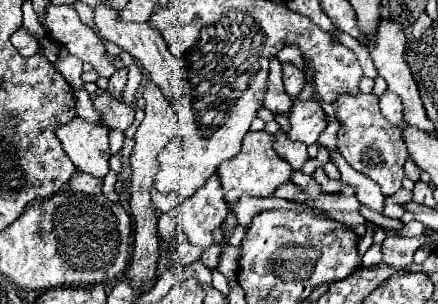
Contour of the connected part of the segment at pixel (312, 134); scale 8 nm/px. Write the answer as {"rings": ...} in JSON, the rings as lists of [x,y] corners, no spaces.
{"rings":[[[317,99],[295,101],[289,111],[291,129],[287,131],[291,141],[301,141],[305,145],[313,145],[319,133],[325,129],[325,113],[319,107]]]}

